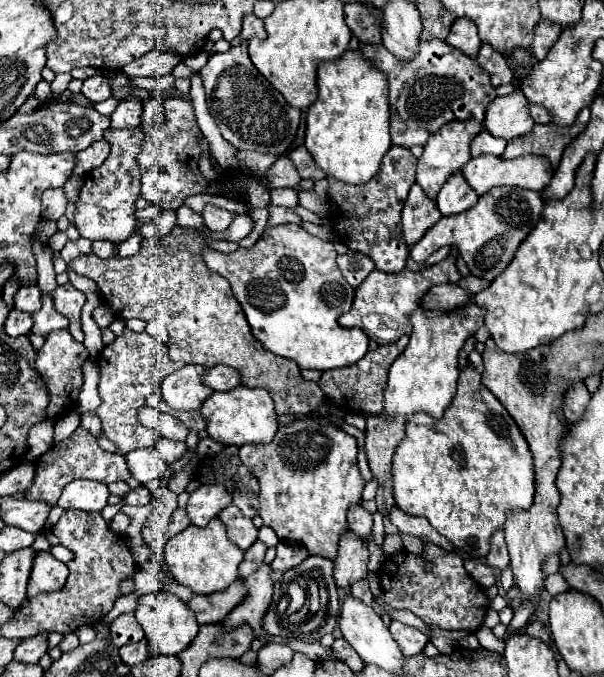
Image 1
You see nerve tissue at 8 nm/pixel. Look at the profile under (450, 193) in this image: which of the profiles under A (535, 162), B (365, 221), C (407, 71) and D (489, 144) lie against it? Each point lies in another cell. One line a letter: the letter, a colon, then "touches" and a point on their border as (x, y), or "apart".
A: touches (468, 183)
B: apart
C: apart
D: apart

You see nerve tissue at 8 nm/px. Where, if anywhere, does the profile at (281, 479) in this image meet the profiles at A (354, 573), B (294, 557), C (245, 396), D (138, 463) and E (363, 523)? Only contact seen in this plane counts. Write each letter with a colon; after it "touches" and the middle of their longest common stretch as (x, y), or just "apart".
A: touches (338, 543)
B: touches (297, 542)
C: touches (262, 442)
D: apart
E: touches (347, 512)

